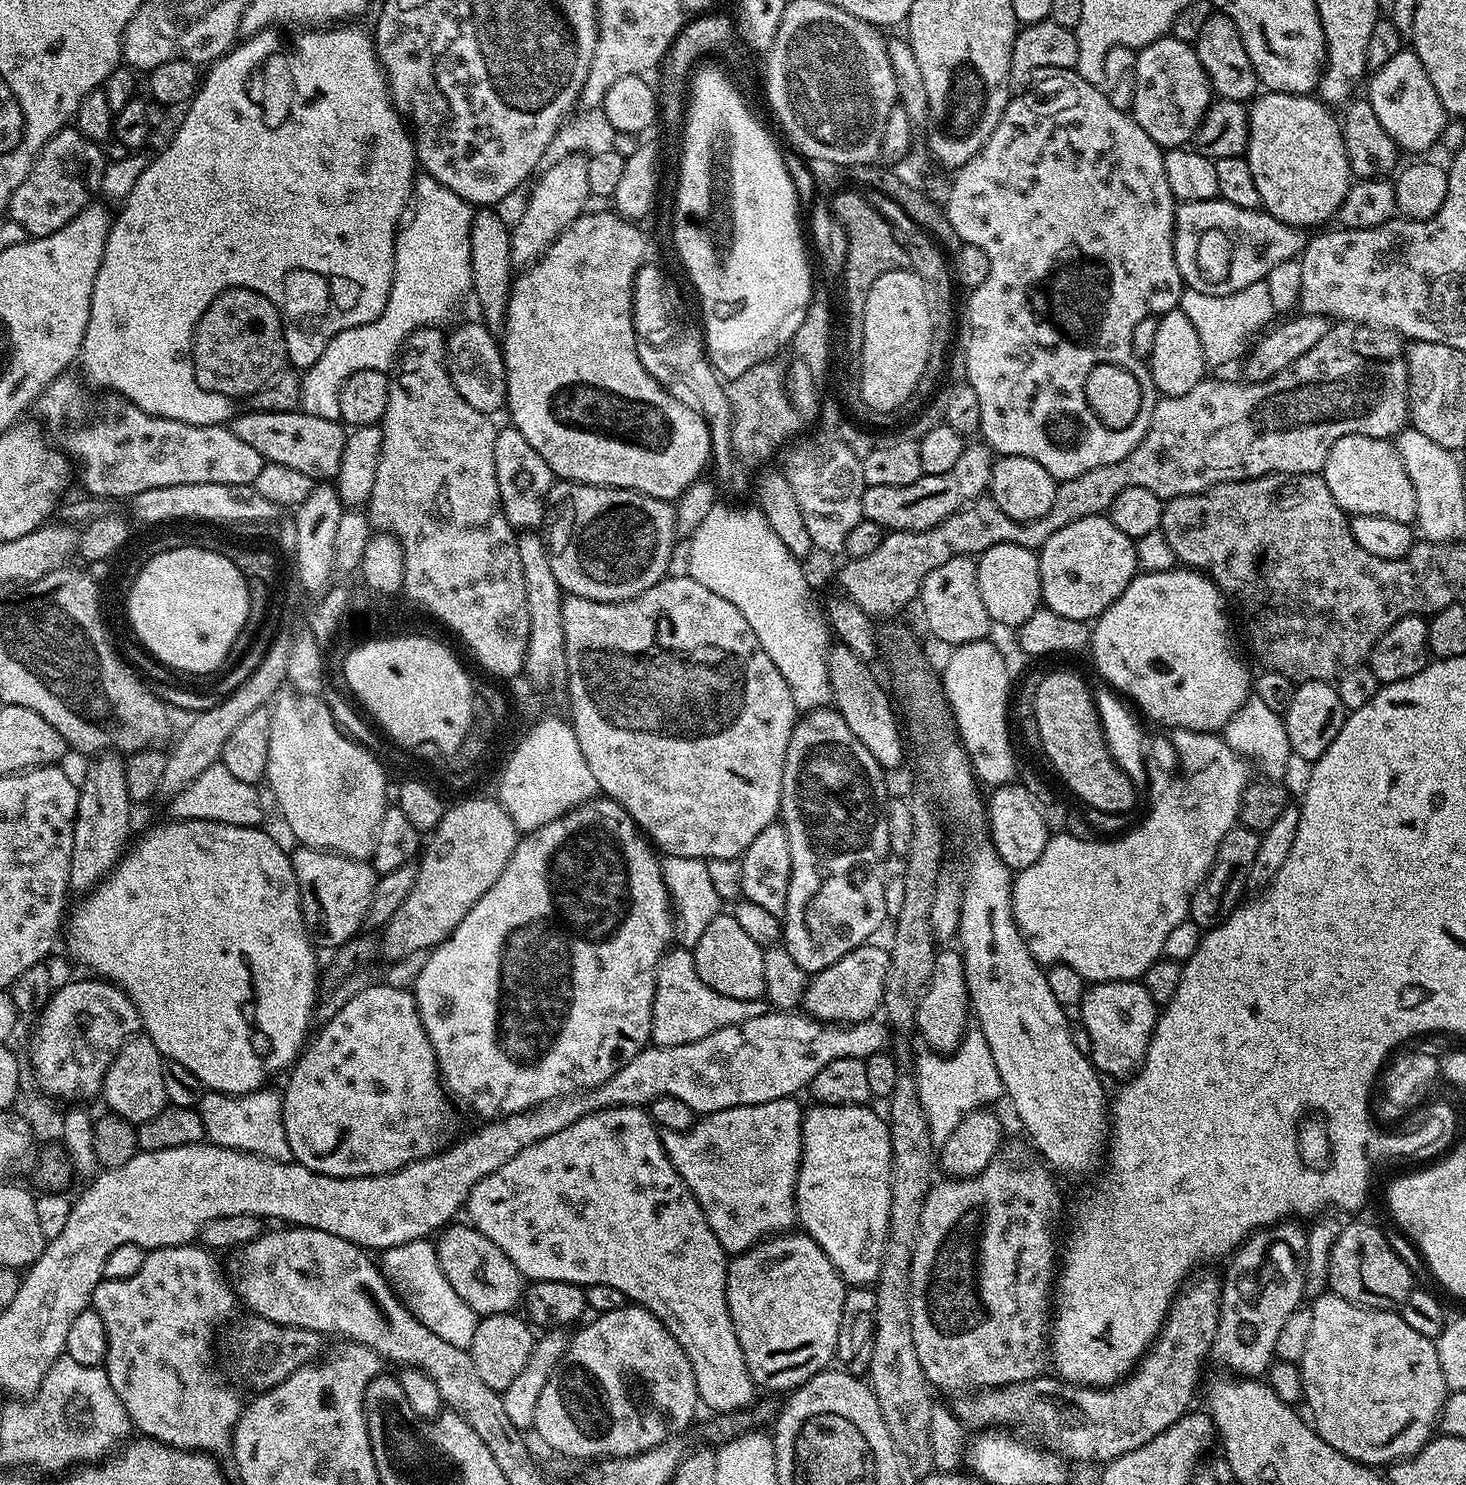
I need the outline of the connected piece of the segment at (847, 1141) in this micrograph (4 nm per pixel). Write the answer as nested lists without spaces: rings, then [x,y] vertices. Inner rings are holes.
[[[813,1103],[804,1113],[800,1169],[796,1179],[796,1219],[799,1227],[822,1246],[826,1258],[848,1286],[872,1286],[880,1278],[890,1218],[892,1143],[885,1117],[863,1104]]]

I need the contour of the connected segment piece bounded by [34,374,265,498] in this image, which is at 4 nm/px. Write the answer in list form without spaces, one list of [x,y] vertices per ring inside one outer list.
[[[65,374],[50,382],[48,389],[36,399],[34,412],[40,415],[39,423],[51,443],[74,461],[89,497],[131,498],[142,490],[154,490],[154,486],[194,486],[206,482],[252,485],[254,478],[258,478],[258,470],[262,470],[265,463],[262,454],[258,454],[258,450],[253,450],[247,442],[242,442],[242,438],[233,434],[231,427],[223,424],[194,426],[170,418],[151,416],[146,414],[146,410],[134,406],[134,402],[125,396],[107,390],[93,390],[79,375],[72,375]]]

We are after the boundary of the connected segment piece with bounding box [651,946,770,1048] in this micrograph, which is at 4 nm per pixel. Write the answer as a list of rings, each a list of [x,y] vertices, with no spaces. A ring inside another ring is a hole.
[[[679,947],[665,951],[656,965],[651,1038],[655,1047],[686,1046],[690,1042],[698,1042],[698,1038],[706,1038],[706,1034],[714,1034],[714,1030],[722,1030],[726,1026],[746,1022],[746,1018],[758,1018],[769,1012],[767,999],[730,998],[730,994],[718,994],[718,990],[706,986],[696,969],[695,955],[687,947]]]

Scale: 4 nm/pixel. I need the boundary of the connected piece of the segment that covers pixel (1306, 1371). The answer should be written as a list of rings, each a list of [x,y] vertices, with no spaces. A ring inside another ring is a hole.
[[[1330,1290],[1315,1297],[1311,1301],[1310,1307],[1314,1314],[1314,1322],[1310,1338],[1306,1341],[1306,1354],[1302,1354],[1302,1358],[1298,1363],[1302,1374],[1302,1386],[1304,1387],[1303,1403],[1308,1404],[1309,1410],[1312,1411],[1310,1420],[1315,1427],[1316,1433],[1326,1442],[1330,1442],[1330,1446],[1334,1446],[1334,1450],[1338,1450],[1338,1454],[1346,1454],[1346,1458],[1356,1461],[1357,1464],[1367,1464],[1369,1466],[1384,1464],[1383,1466],[1391,1466],[1397,1460],[1405,1460],[1414,1454],[1418,1454],[1418,1450],[1422,1450],[1429,1440],[1433,1439],[1434,1433],[1438,1428],[1440,1412],[1444,1409],[1444,1402],[1450,1395],[1448,1383],[1442,1374],[1439,1347],[1431,1339],[1423,1337],[1413,1327],[1408,1326],[1401,1313],[1396,1310],[1364,1308],[1361,1304],[1346,1302],[1346,1298],[1336,1296]]]

